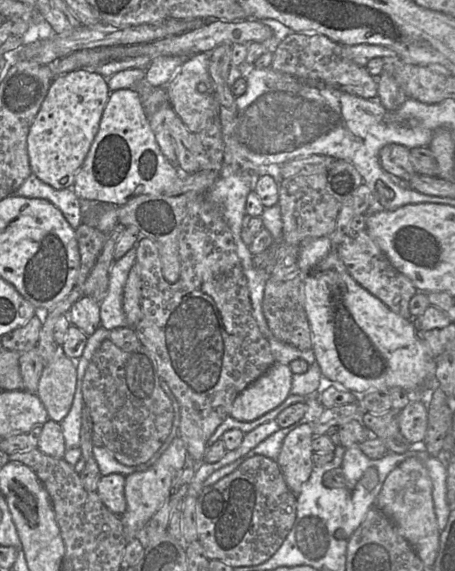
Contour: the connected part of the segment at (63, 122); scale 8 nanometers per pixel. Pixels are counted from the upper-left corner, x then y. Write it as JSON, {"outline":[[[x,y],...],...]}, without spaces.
{"outline":[[[85,69],[55,76],[30,127],[27,150],[31,171],[57,190],[72,188],[99,129],[110,96],[106,77]]]}

